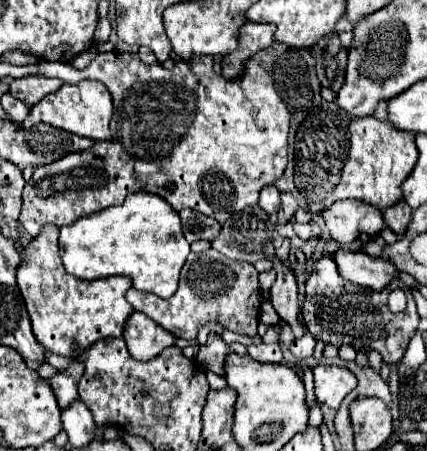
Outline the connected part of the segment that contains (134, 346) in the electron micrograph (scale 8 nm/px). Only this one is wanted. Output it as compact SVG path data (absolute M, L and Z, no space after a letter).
M133 312L123 328L123 338L127 342L129 354L133 360L149 362L159 356L165 348L175 344L175 338L159 328L151 318L143 316L141 312Z

